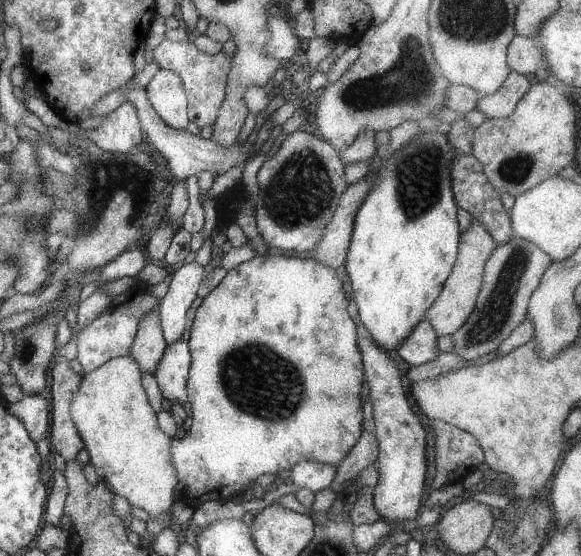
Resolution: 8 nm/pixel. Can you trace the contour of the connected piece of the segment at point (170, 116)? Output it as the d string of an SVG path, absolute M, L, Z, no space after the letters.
M159 68L144 90L156 114L169 127L185 130L189 123L186 93L181 78L176 73Z

